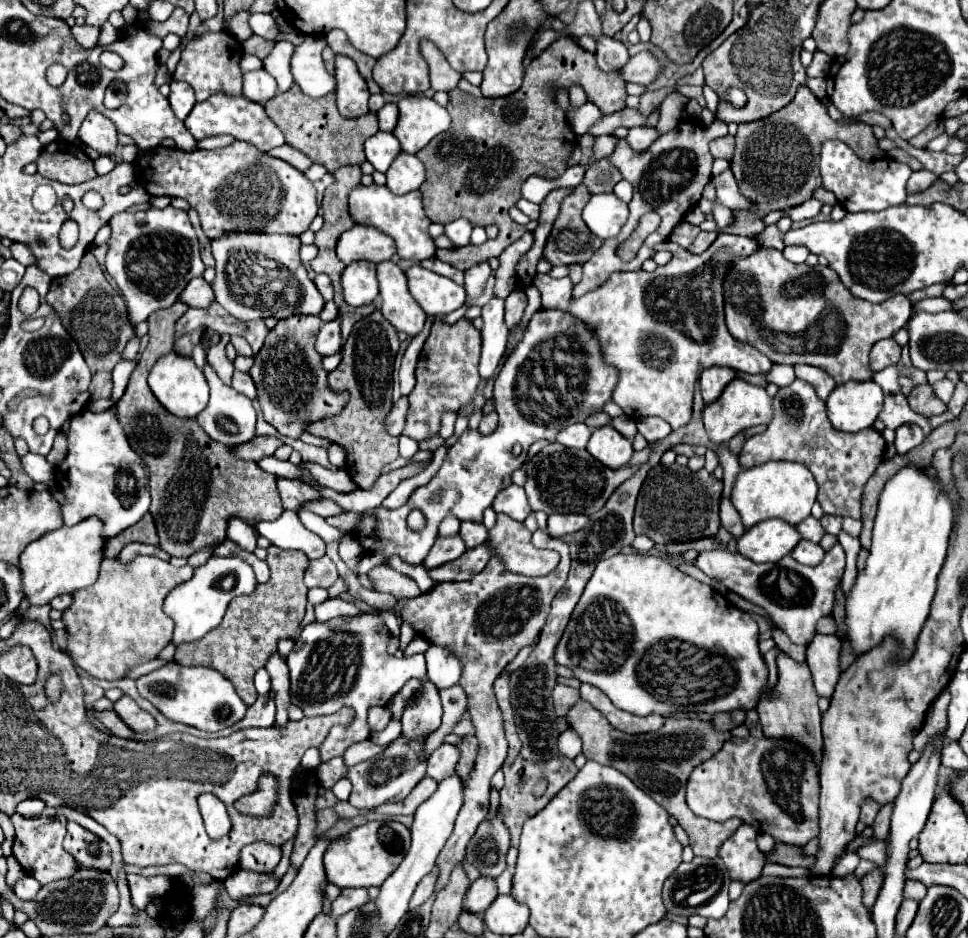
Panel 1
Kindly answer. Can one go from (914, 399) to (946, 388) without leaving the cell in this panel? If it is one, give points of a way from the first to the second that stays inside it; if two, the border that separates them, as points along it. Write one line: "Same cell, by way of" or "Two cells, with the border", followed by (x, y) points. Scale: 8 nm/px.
Two cells, with the border (932, 385), (933, 393), (936, 394), (936, 396), (940, 398), (941, 401), (947, 403)

